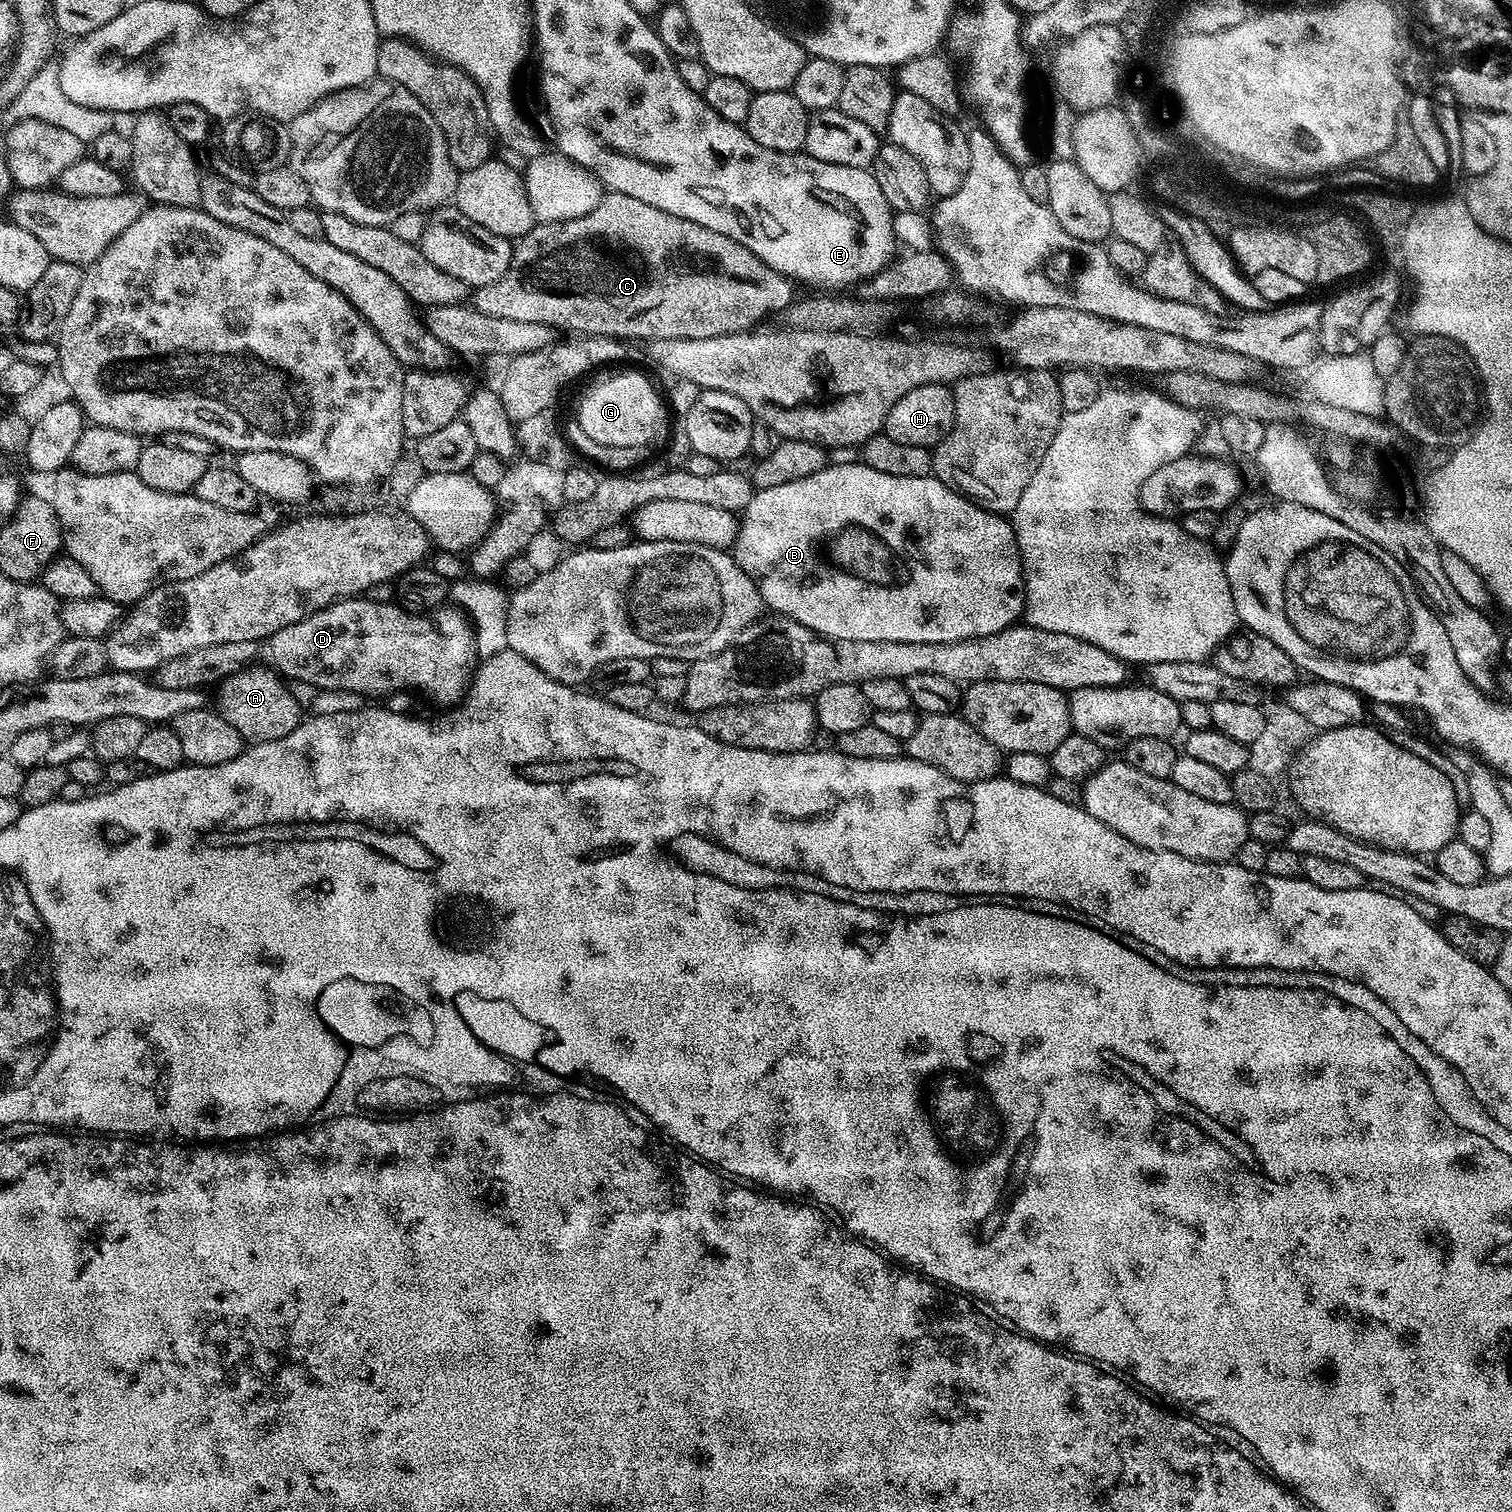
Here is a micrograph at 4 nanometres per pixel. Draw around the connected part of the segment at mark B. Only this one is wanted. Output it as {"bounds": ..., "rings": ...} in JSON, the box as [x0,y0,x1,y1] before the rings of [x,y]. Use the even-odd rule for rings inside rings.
{"bounds":[734,462,1024,644],"rings":[[[862,462],[854,464],[832,464],[830,470],[832,470],[832,484],[828,481],[828,472],[823,470],[809,477],[798,478],[797,481],[787,482],[787,484],[782,486],[753,491],[751,506],[745,508],[739,517],[740,529],[736,535],[734,545],[735,558],[740,564],[740,569],[758,582],[760,599],[767,607],[768,604],[772,607],[769,609],[773,613],[788,616],[794,622],[802,622],[802,626],[814,630],[820,636],[827,636],[830,640],[846,638],[847,640],[861,640],[862,642],[942,642],[943,644],[953,644],[959,640],[969,640],[970,638],[982,638],[990,634],[998,634],[1002,630],[1013,627],[1023,617],[1024,569],[1020,567],[1020,547],[1016,544],[1016,535],[1014,534],[1011,523],[1003,515],[986,511],[986,509],[981,508],[980,505],[975,504],[972,500],[968,500],[960,495],[959,492],[950,490],[942,481],[937,480],[933,475],[926,478],[894,478],[894,474],[882,474],[879,470],[870,470],[870,466],[866,466]]]}

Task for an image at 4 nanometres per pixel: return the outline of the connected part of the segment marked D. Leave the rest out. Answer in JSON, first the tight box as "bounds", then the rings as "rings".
{"bounds":[266,598,478,706],"rings":[[[372,598],[338,600],[269,636],[266,656],[268,652],[271,667],[281,677],[309,684],[312,690],[346,690],[361,698],[392,696],[395,692],[421,692],[434,703],[444,704],[440,706],[459,704],[478,667],[476,634],[471,619],[456,606],[441,606],[425,614],[408,612],[396,602],[387,604],[384,600],[368,599]]]}

